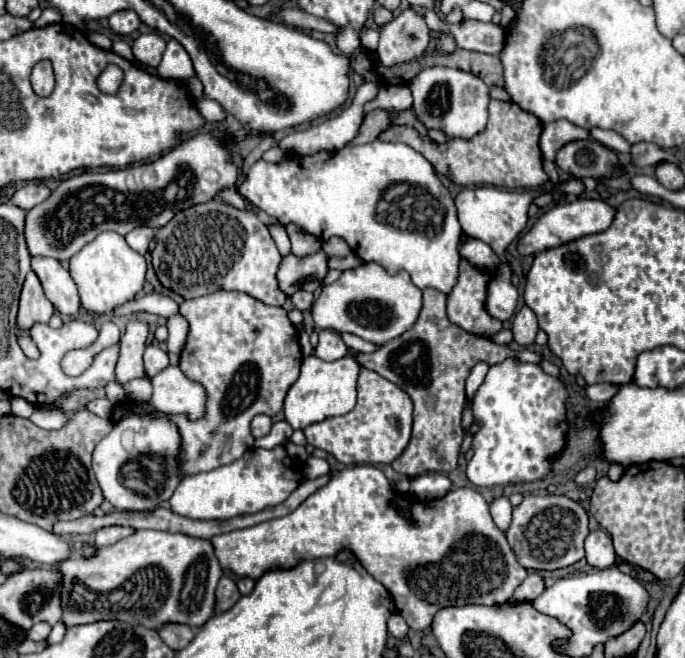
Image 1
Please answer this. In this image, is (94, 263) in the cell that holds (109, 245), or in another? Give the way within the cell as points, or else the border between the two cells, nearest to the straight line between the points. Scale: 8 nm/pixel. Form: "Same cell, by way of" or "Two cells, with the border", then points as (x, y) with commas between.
Same cell, by way of (104, 255)

